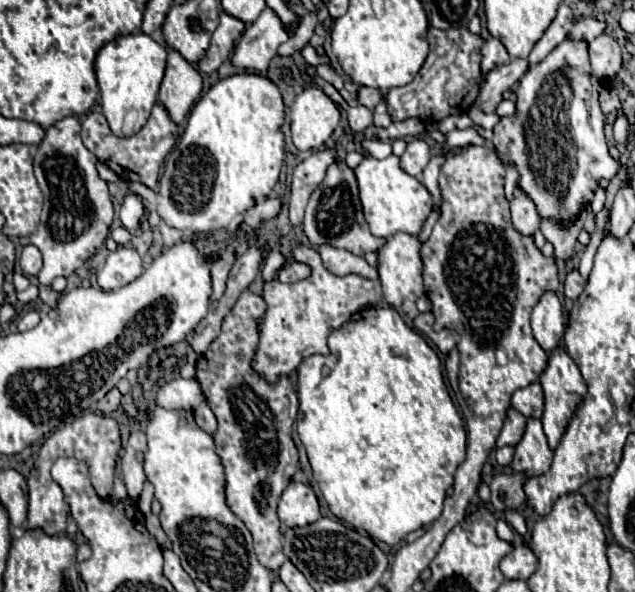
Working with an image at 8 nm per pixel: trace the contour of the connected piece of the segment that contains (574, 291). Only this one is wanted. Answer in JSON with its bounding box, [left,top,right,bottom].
[564,270,586,300]

